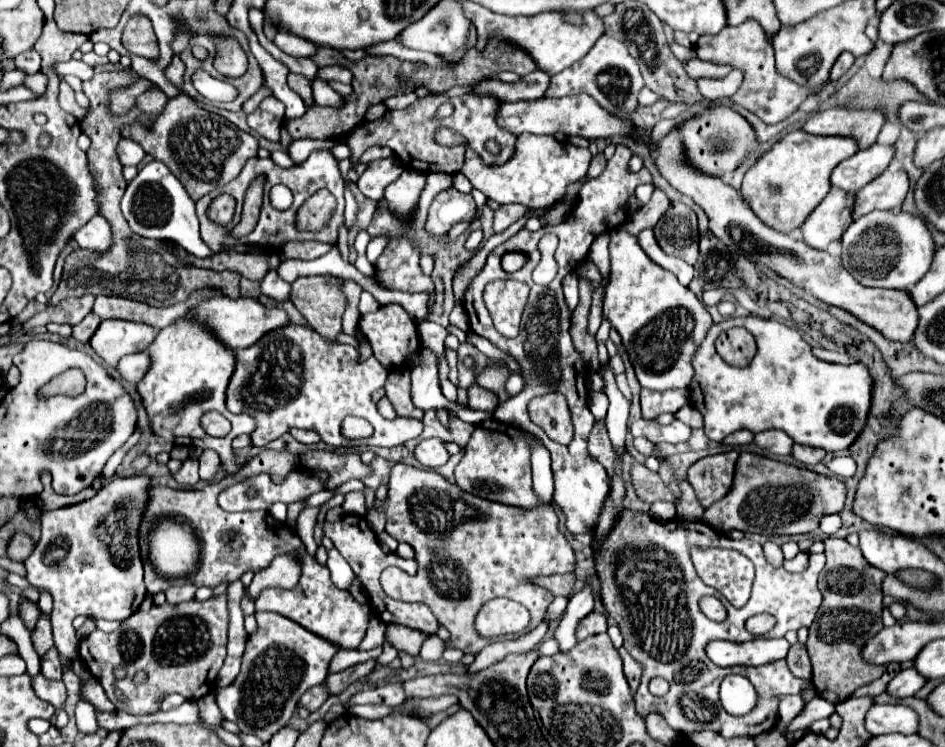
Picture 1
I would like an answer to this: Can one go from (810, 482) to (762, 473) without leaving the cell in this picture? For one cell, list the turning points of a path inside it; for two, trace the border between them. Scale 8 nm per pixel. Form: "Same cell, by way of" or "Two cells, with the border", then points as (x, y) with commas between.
Same cell, by way of (786, 481)

